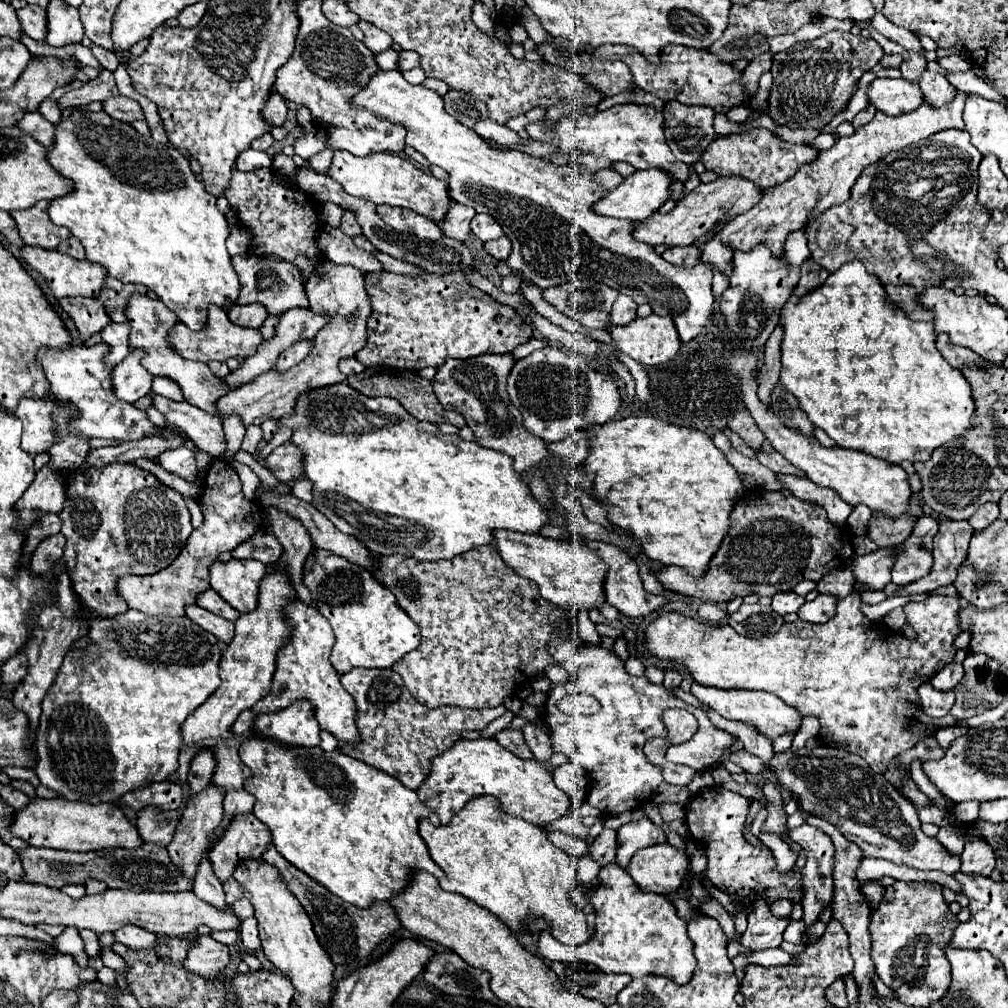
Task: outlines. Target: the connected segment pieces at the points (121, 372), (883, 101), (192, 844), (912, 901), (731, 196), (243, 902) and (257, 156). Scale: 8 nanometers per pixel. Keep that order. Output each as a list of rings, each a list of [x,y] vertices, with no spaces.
[[[133,350],[111,370],[113,394],[117,394],[117,398],[121,398],[123,402],[135,402],[151,392],[153,376],[139,364],[141,356],[141,350]]]
[[[877,78],[867,88],[867,98],[873,108],[887,116],[899,116],[915,110],[923,102],[923,94],[917,84],[905,78]]]
[[[213,784],[197,794],[195,798],[191,798],[187,802],[187,808],[183,810],[183,816],[181,816],[181,822],[177,826],[177,832],[175,832],[175,838],[173,842],[167,846],[169,850],[169,858],[171,862],[185,874],[185,878],[193,878],[197,874],[197,866],[199,862],[207,856],[207,850],[211,848],[211,836],[215,836],[221,820],[223,820],[223,796],[221,796],[221,790],[215,788]]]
[[[895,882],[883,892],[881,904],[871,914],[873,962],[877,976],[899,994],[899,1002],[929,1006],[941,1000],[951,984],[945,946],[959,926],[957,916],[943,900],[941,886],[935,882]]]
[[[719,176],[711,184],[699,184],[693,192],[689,192],[683,200],[675,204],[675,208],[667,214],[661,210],[655,210],[645,222],[637,222],[633,228],[633,238],[651,246],[663,244],[663,246],[691,246],[695,240],[705,242],[709,230],[717,226],[717,222],[723,222],[727,214],[735,216],[745,210],[749,210],[757,200],[761,198],[761,188],[757,188],[753,182],[741,176]]]
[[[241,898],[241,900],[237,900],[237,902],[233,902],[233,906],[231,906],[231,910],[237,914],[237,918],[249,918],[249,916],[253,916],[253,904],[249,904],[247,902],[247,898]]]
[[[245,150],[237,156],[237,164],[235,168],[237,170],[243,170],[243,172],[251,172],[251,170],[257,170],[257,168],[271,168],[273,166],[273,160],[267,152],[259,152],[259,150]]]

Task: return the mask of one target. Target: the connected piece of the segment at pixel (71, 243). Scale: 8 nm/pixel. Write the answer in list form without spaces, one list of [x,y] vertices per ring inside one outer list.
[[[69,236],[67,240],[63,240],[61,246],[57,246],[57,250],[63,252],[63,254],[69,254],[69,256],[73,256],[73,258],[79,258],[79,260],[85,258],[85,248],[83,248],[81,242],[79,242],[77,238],[73,238],[73,236]]]

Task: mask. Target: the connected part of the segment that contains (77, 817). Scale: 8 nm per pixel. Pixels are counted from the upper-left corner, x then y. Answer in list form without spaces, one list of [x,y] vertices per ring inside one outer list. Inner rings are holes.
[[[33,798],[29,806],[13,812],[11,834],[29,842],[29,846],[71,850],[71,852],[89,852],[103,850],[115,846],[141,846],[141,838],[137,828],[125,818],[123,810],[117,804],[85,804],[85,802],[69,802],[65,798]]]

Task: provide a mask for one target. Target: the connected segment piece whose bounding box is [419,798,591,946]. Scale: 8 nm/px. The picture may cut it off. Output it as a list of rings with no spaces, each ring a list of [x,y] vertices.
[[[473,798],[461,814],[453,816],[449,826],[433,826],[427,818],[421,818],[419,836],[425,840],[433,862],[445,872],[439,886],[487,908],[511,930],[521,932],[523,920],[543,916],[559,942],[579,946],[591,936],[585,914],[575,910],[569,900],[569,890],[575,886],[577,876],[575,860],[557,848],[541,826],[497,810],[497,798]]]

